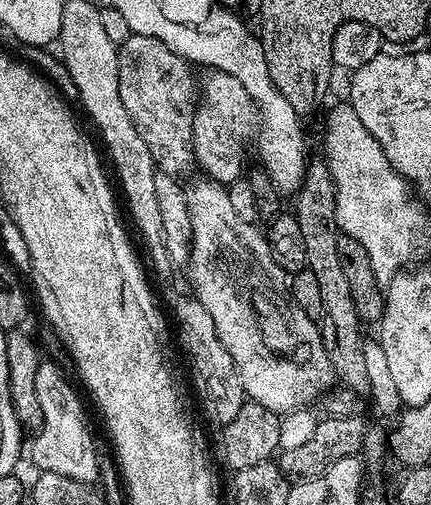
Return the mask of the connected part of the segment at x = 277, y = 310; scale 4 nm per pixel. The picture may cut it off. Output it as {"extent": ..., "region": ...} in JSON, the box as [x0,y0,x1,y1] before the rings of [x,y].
{"extent":[185,180,338,415],"region":[[[200,180],[193,186],[190,184],[185,191],[193,235],[187,266],[189,281],[193,284],[192,296],[203,303],[203,307],[207,307],[215,323],[215,331],[219,331],[219,339],[223,347],[227,347],[239,371],[239,379],[243,379],[246,398],[278,415],[293,413],[311,404],[316,397],[323,396],[332,385],[338,384],[331,359],[327,359],[327,351],[323,347],[318,322],[308,318],[294,304],[287,274],[281,270],[279,263],[275,263],[268,236],[262,230],[260,233],[254,222],[235,215],[226,186],[217,181]]]}

